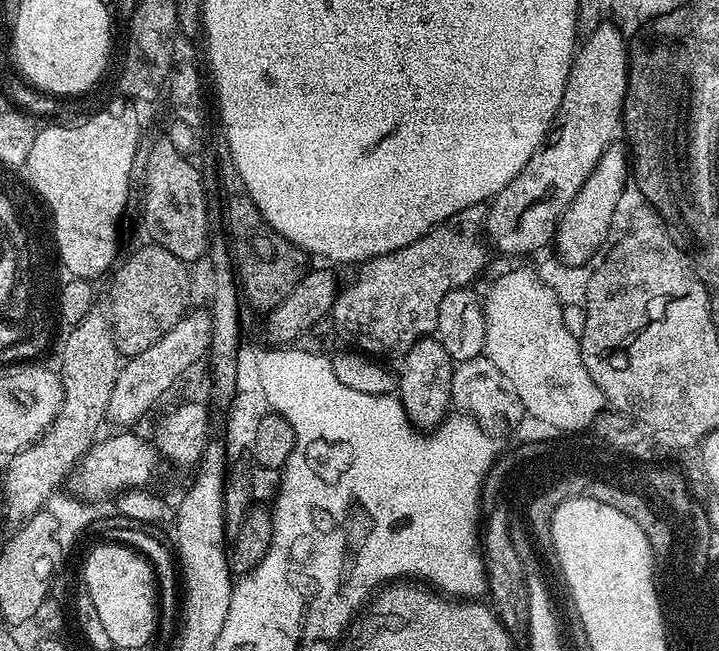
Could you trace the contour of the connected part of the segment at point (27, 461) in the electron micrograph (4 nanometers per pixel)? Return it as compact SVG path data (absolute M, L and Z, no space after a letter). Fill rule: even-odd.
M99 310L88 312L86 318L82 318L82 322L69 332L72 333L64 340L58 363L64 391L60 412L39 440L6 460L8 469L4 472L4 508L14 524L23 523L41 511L47 505L44 503L55 494L56 487L75 473L80 460L97 443L96 431L109 415L110 394L122 365L122 357L112 337L109 313Z

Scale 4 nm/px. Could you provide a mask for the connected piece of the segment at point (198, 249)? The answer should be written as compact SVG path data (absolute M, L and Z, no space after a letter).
M167 138L153 142L144 164L144 228L151 243L170 250L174 258L193 262L210 252L208 192L199 170L188 160Z

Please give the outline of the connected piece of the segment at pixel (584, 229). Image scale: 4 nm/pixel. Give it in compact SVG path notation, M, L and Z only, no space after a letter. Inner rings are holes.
M613 146L602 154L598 166L586 178L582 190L574 198L574 202L565 210L563 218L556 230L555 243L560 243L559 260L570 267L582 267L597 255L601 245L600 237L608 226L608 219L614 215L613 205L623 186L626 185L630 174L630 164L623 147Z

